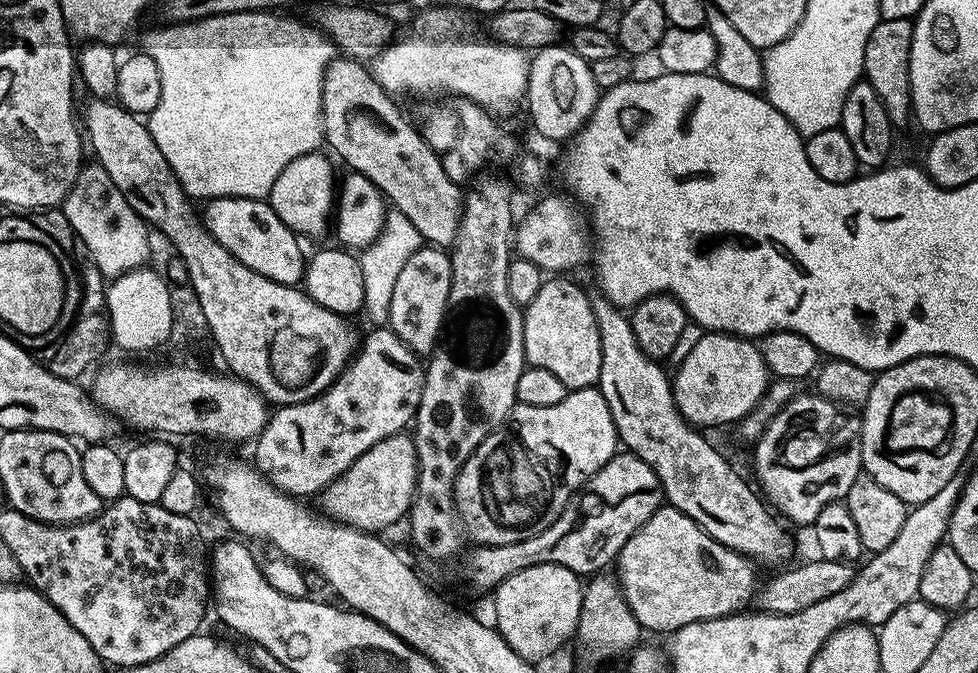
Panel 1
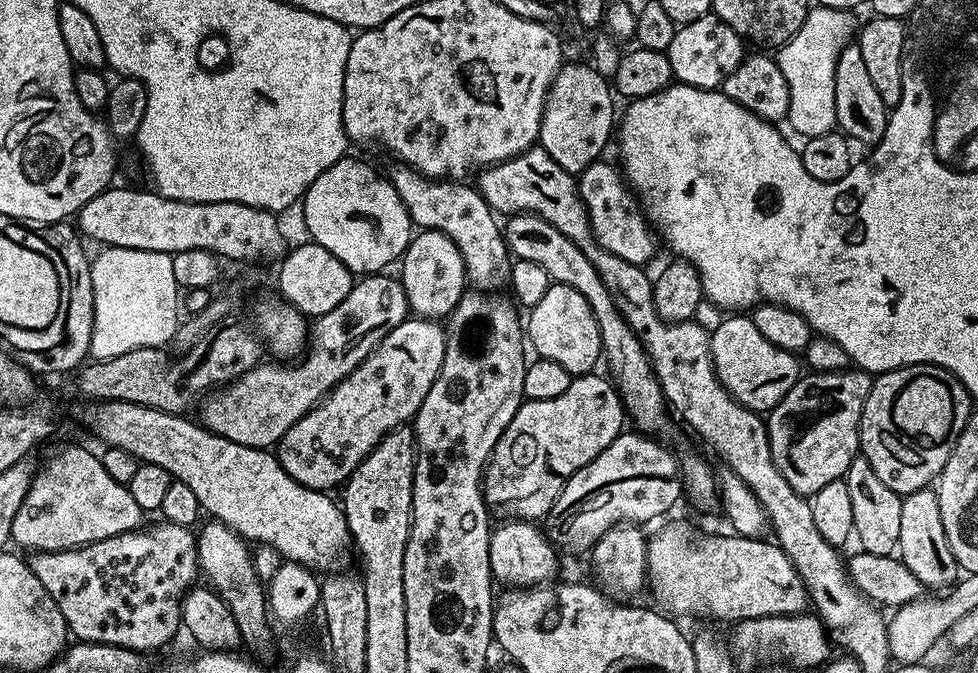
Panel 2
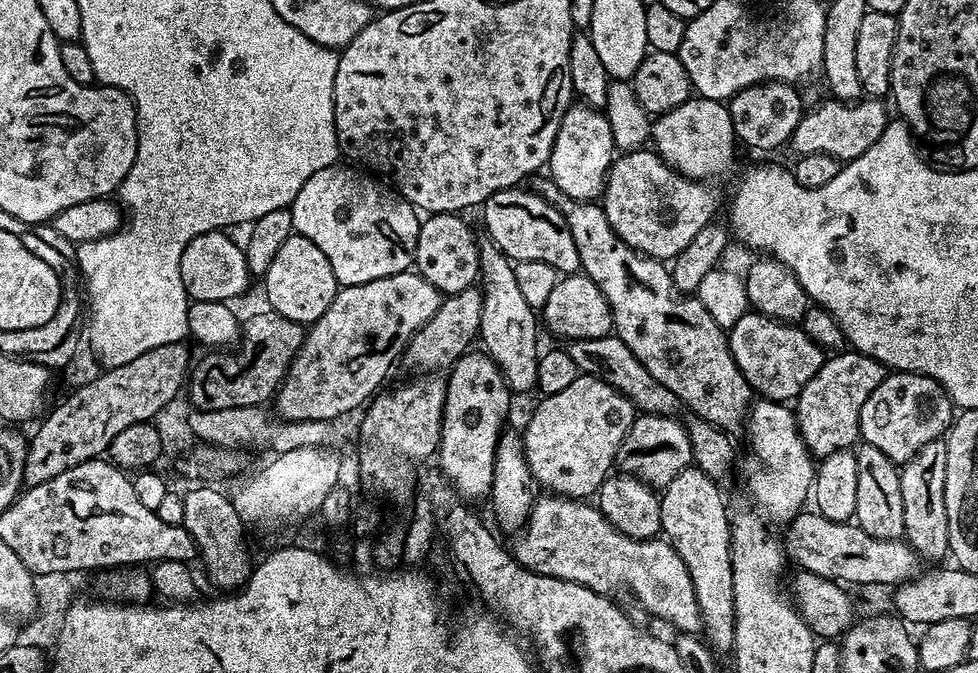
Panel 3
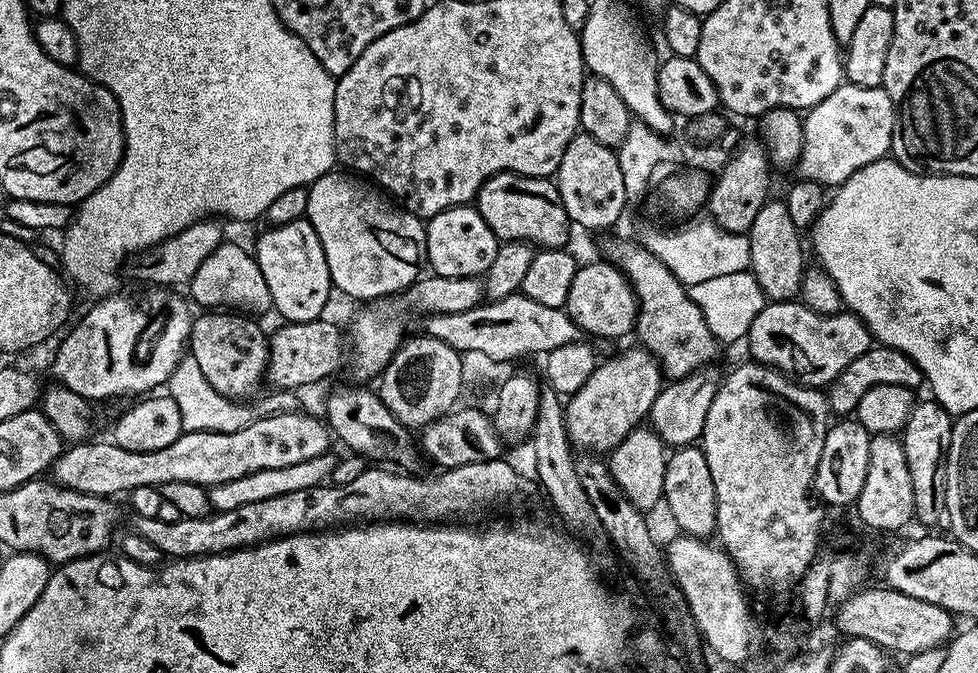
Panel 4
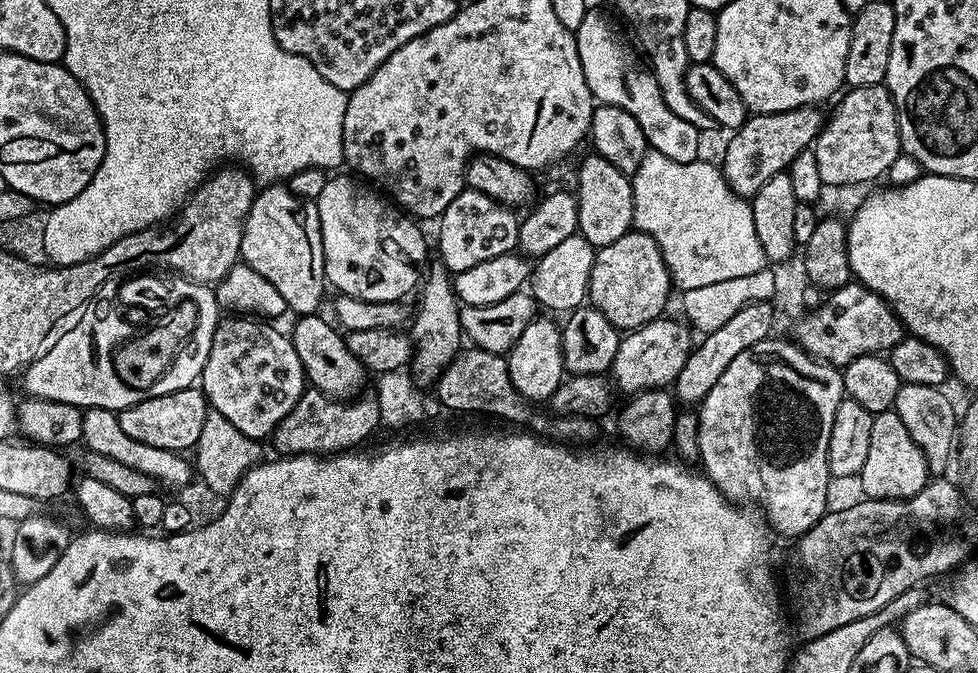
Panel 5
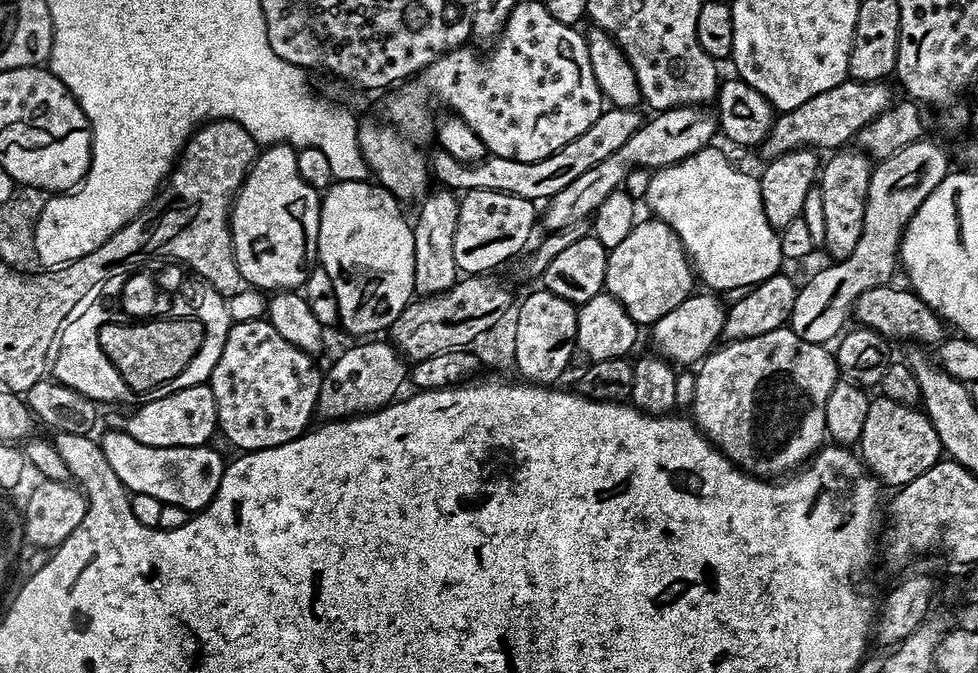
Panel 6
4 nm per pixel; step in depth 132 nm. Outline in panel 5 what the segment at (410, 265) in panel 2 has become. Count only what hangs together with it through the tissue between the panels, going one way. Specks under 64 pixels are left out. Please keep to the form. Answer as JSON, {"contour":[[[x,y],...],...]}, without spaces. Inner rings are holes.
{"contour":[[[470,190],[458,194],[458,198],[454,198],[454,202],[450,202],[450,206],[446,206],[446,210],[442,210],[442,214],[437,216],[434,221],[434,227],[436,227],[434,254],[435,252],[437,254],[437,263],[449,273],[466,270],[470,266],[478,266],[478,262],[486,262],[490,258],[507,257],[512,251],[513,221],[505,213],[492,206],[490,202],[478,198]]]}

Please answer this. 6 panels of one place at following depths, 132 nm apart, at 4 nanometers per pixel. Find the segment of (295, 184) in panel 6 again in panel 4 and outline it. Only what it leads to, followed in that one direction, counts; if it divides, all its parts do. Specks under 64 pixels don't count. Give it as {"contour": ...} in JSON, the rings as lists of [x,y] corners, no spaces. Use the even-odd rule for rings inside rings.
{"contour":[[[301,218],[266,228],[256,240],[254,255],[270,288],[272,308],[280,311],[285,321],[294,324],[321,319],[328,299],[334,296],[334,289],[326,266],[326,254],[314,226],[307,218]]]}

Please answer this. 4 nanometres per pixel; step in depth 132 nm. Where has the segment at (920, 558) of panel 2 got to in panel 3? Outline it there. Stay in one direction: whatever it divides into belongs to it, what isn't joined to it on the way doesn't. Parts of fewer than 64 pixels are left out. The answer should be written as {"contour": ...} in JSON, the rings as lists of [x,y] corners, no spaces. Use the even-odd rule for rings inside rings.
{"contour":[[[943,439],[930,442],[916,452],[916,457],[900,468],[902,510],[904,511],[903,539],[917,557],[940,562],[948,551],[948,523],[946,522],[946,443]]]}

